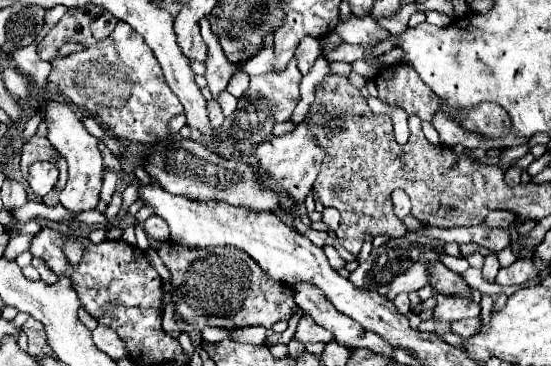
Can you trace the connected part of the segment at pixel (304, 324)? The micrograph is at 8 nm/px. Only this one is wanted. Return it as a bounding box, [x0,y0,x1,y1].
[293,315,333,343]

